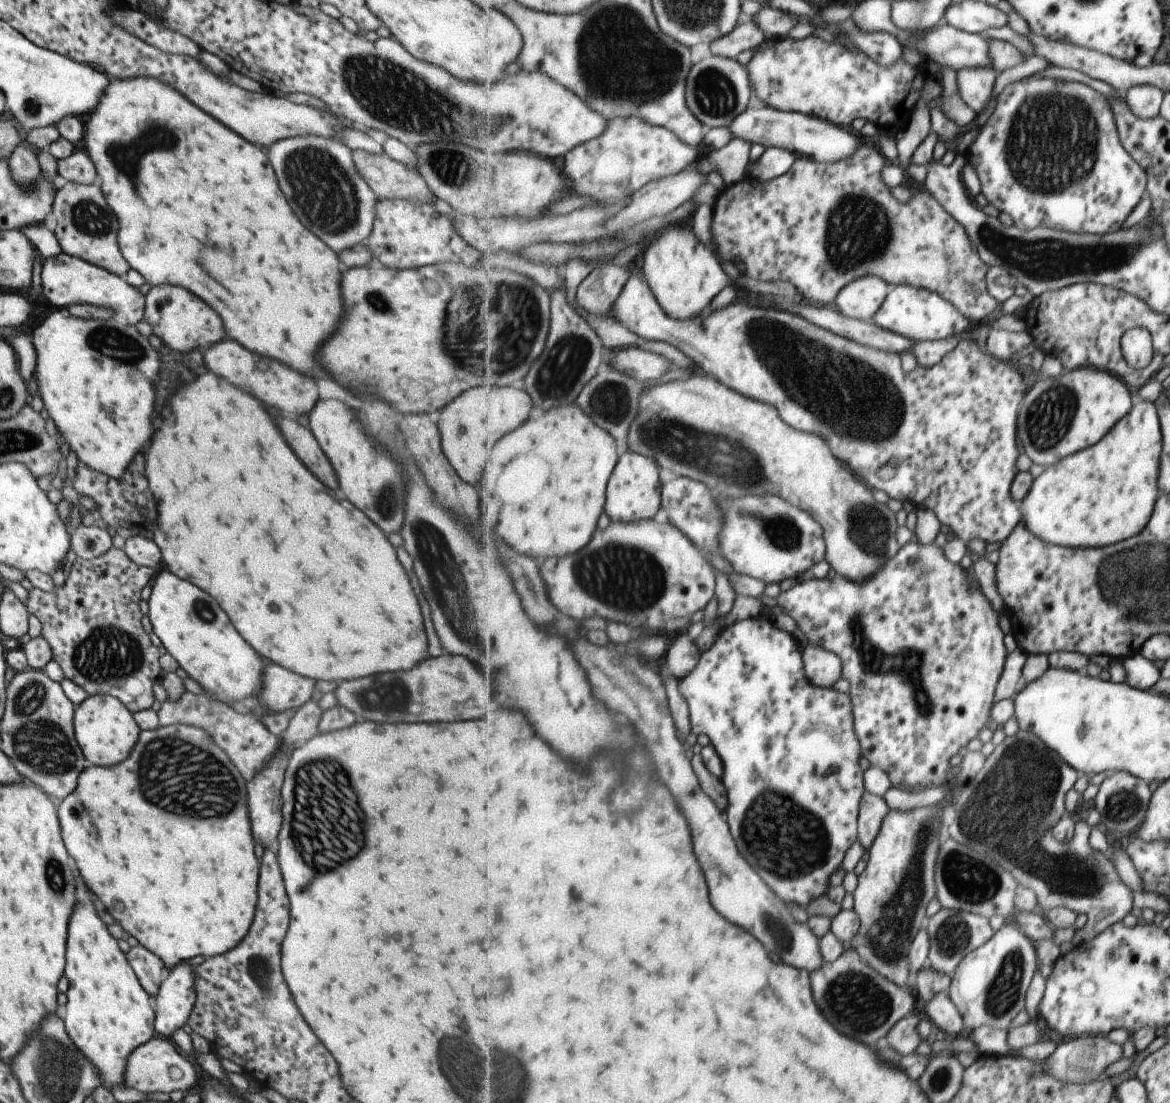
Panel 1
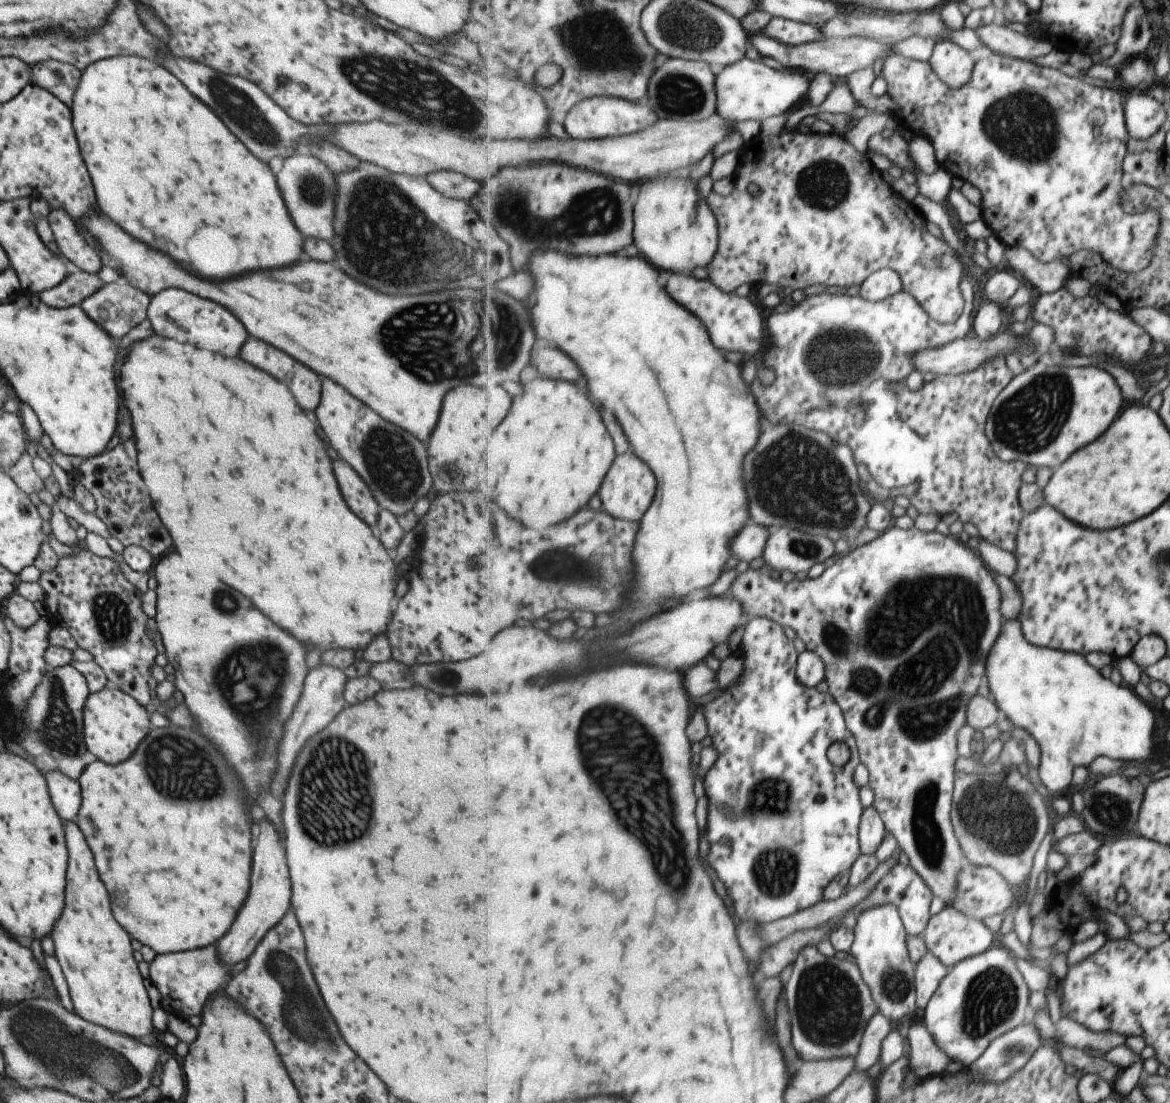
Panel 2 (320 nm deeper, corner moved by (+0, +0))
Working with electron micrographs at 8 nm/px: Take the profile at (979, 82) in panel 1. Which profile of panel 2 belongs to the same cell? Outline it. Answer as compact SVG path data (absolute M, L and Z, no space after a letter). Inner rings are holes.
M947 40L937 43L930 63L939 78L956 89L971 82L976 65L968 50Z

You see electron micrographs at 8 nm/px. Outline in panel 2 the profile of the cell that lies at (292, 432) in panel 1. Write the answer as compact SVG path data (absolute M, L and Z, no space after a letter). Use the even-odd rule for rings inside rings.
M335 460L333 462L333 472L341 490L341 496L345 504L359 516L365 524L375 524L377 522L377 513L381 510L379 504L371 494L370 488L359 478L359 475L349 468L345 462Z

